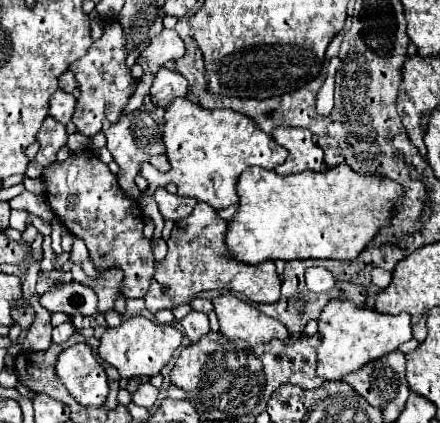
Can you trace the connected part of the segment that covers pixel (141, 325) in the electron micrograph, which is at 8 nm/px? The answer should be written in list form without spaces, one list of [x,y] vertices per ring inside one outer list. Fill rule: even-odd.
[[[134,316],[116,328],[108,328],[100,338],[98,356],[114,366],[122,378],[156,376],[168,364],[174,350],[182,344],[182,332],[170,324],[156,324],[144,316]]]

